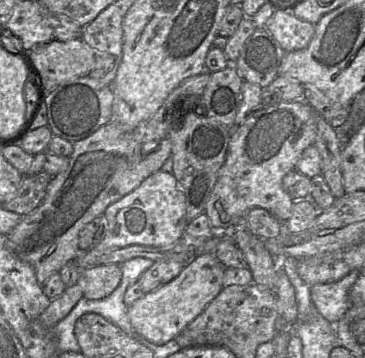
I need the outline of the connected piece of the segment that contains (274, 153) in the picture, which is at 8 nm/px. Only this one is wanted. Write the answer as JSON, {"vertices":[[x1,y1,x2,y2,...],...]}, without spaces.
{"vertices":[[303,99,269,106,262,104,251,112,244,122,231,132,225,162,219,170,217,181,205,206,204,213,213,229,218,233,232,230,256,207,267,210,280,222,289,220,294,200,283,189,282,180,288,172,296,170,302,152,314,145,315,138,316,112]]}

